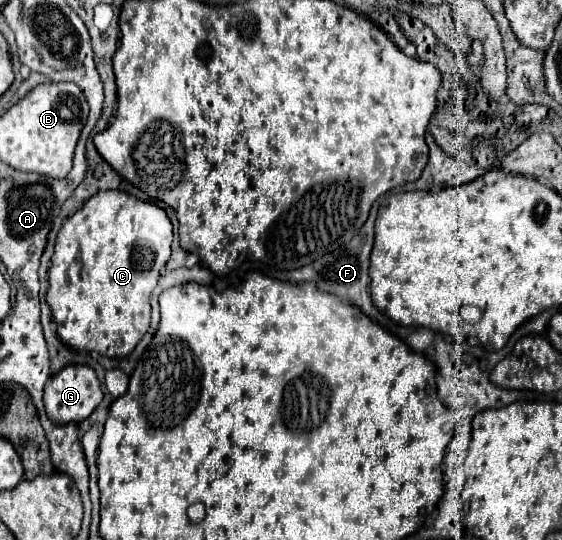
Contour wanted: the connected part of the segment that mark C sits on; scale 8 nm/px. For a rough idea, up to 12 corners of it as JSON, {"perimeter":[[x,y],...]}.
{"perimeter":[[98,191],[46,301],[72,349],[126,357],[170,257],[164,209]]}

